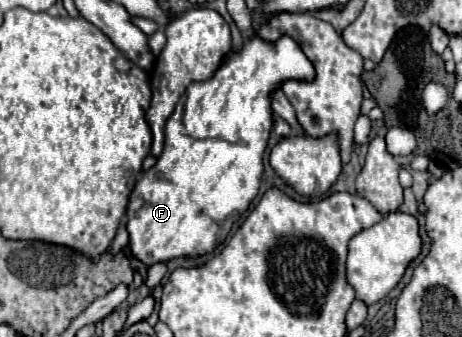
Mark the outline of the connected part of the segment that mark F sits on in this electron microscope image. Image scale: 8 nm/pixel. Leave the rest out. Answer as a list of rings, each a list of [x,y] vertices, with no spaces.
[[[254,35],[244,41],[240,53],[228,55],[212,79],[190,83],[166,123],[164,151],[158,157],[158,163],[142,175],[130,193],[126,209],[130,253],[148,267],[176,257],[202,257],[212,253],[228,237],[238,215],[242,215],[258,195],[264,171],[262,157],[272,129],[268,93],[286,79],[312,77],[312,63],[290,37],[282,37],[278,43],[266,43]]]

